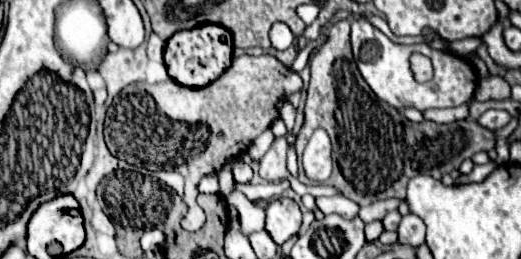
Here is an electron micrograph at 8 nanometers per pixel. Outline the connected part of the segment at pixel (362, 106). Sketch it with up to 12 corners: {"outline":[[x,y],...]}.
{"outline":[[349,20],[315,50],[301,154],[333,140],[327,184],[359,206],[403,200],[495,148],[475,120],[415,124],[355,66]]}

